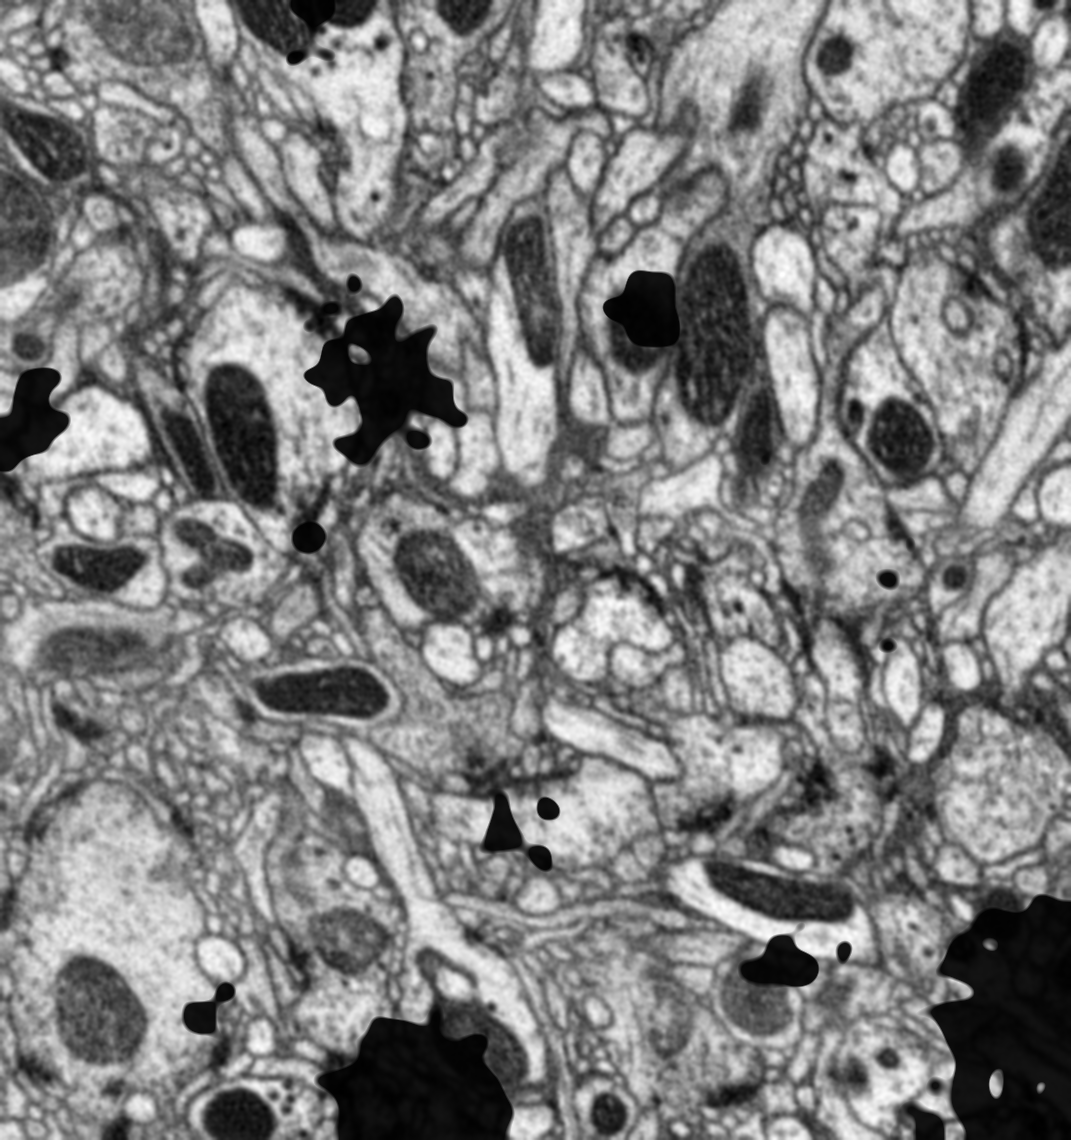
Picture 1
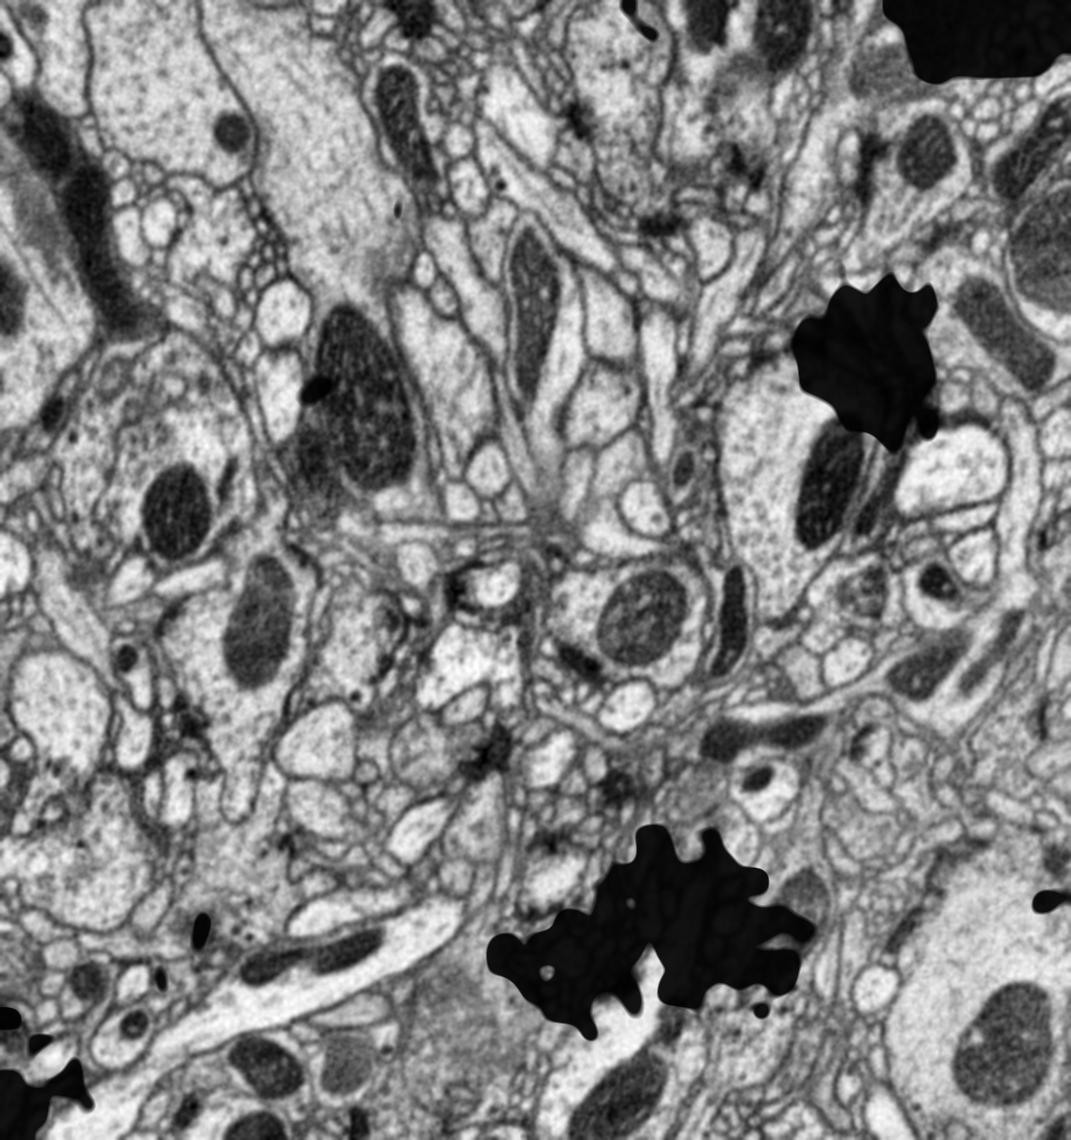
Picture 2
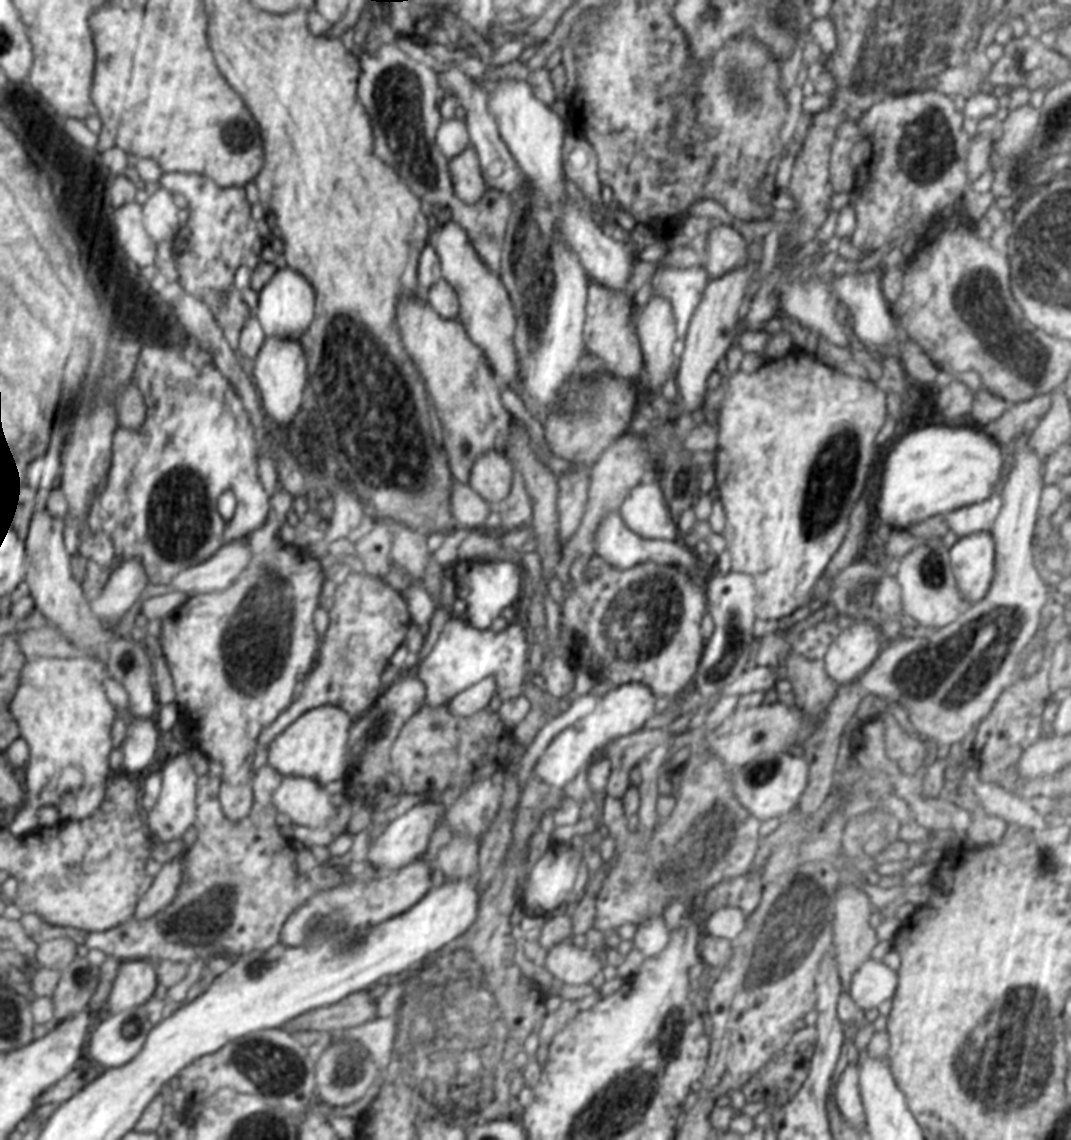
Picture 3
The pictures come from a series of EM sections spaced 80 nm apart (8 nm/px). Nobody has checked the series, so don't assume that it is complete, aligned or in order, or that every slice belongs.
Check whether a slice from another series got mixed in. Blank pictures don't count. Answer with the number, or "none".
none

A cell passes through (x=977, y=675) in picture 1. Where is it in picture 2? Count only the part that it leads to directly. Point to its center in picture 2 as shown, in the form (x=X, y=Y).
(x=133, y=746)

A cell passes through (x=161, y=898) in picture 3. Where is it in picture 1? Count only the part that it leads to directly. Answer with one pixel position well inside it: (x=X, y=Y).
(x=954, y=867)

